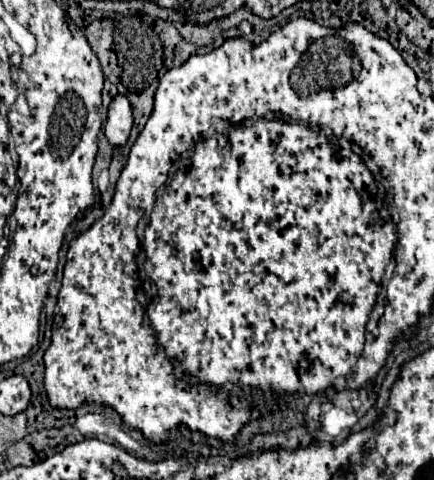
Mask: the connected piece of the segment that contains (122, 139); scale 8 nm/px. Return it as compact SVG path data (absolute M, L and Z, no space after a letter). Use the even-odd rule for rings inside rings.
M116 95L108 107L108 119L106 119L106 137L112 145L124 145L128 141L130 129L132 129L134 117L132 117L132 103L126 95Z

